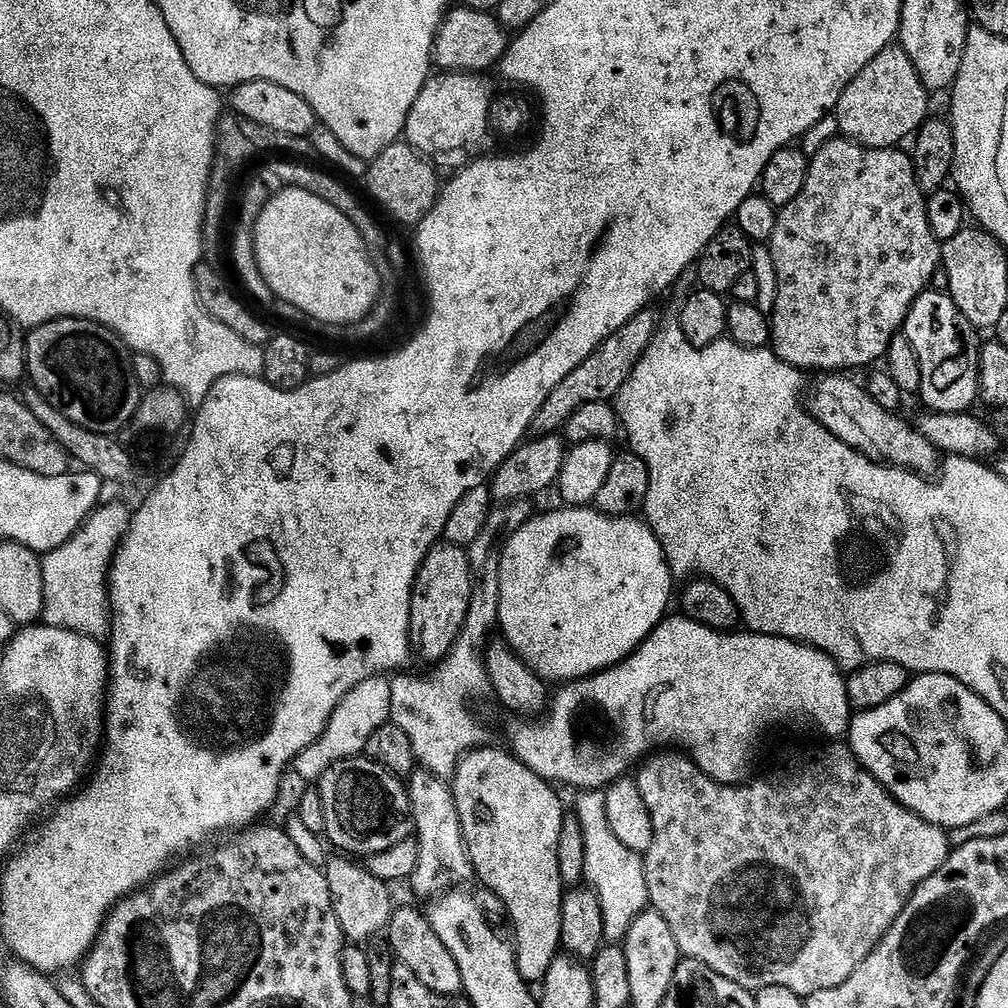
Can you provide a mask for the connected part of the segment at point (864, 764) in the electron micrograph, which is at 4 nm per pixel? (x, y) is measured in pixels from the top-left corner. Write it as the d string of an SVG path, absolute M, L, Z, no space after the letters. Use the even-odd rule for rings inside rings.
M926 672L913 675L905 687L896 695L890 697L885 704L856 714L856 717L852 720L852 725L848 728L848 740L852 743L853 753L851 752L851 755L858 761L859 767L875 780L897 804L900 804L907 812L913 812L918 819L932 824L935 828L955 830L969 828L974 822L978 822L984 816L991 816L993 812L997 811L996 799L999 798L1000 787L1004 784L1004 776L1000 773L1000 767L1004 764L1004 752L1000 749L1004 744L1004 736L1000 731L1002 731L1002 725L996 713L988 707L986 701L978 698L966 685L937 672Z

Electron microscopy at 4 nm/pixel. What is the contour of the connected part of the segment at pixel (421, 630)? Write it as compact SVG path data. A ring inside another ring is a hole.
M440 542L425 554L412 584L412 596L408 600L406 637L415 659L417 656L420 660L436 662L451 648L458 622L470 605L468 594L472 588L468 582L468 574L470 575L470 567L463 547Z

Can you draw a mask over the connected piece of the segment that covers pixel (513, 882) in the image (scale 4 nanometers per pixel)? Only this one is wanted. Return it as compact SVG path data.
M492 748L478 751L472 750L462 755L450 779L466 860L469 865L472 863L477 878L500 900L508 916L517 971L525 981L538 982L555 959L560 945L560 906L564 889L556 881L556 848L562 836L555 832L555 823L562 818L558 813L560 800L552 793L555 791L551 787L545 786L539 777L507 751L495 752Z

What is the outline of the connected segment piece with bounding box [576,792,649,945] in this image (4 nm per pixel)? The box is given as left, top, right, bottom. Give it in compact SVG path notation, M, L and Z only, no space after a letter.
M596 792L583 793L576 808L582 812L578 818L584 830L584 854L582 856L582 874L600 913L601 937L605 943L619 945L628 928L640 913L649 907L648 883L644 878L645 869L636 861L637 853L625 847L617 839L608 825L608 821L593 812L599 813L604 805L603 795Z

